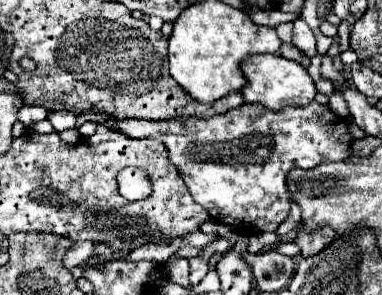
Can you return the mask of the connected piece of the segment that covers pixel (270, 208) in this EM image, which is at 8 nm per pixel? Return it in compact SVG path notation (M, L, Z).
M317 102L301 108L285 108L281 112L243 104L223 116L201 120L119 120L119 130L129 138L153 138L163 142L193 200L201 204L213 220L231 224L237 232L247 236L277 230L289 216L291 194L287 190L287 174L293 168L311 170L325 160L345 160L353 142L347 122Z

